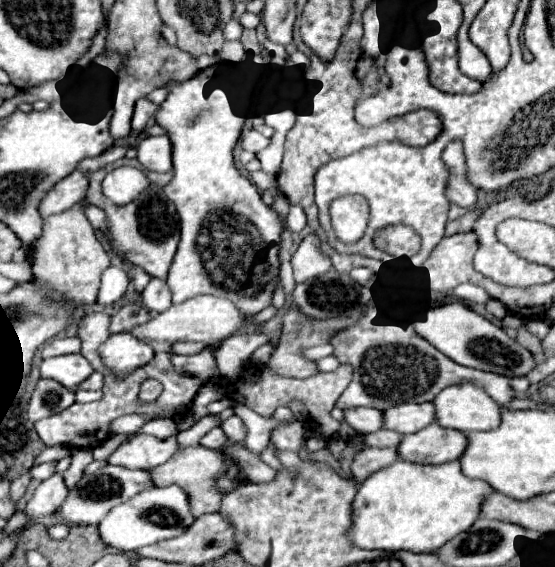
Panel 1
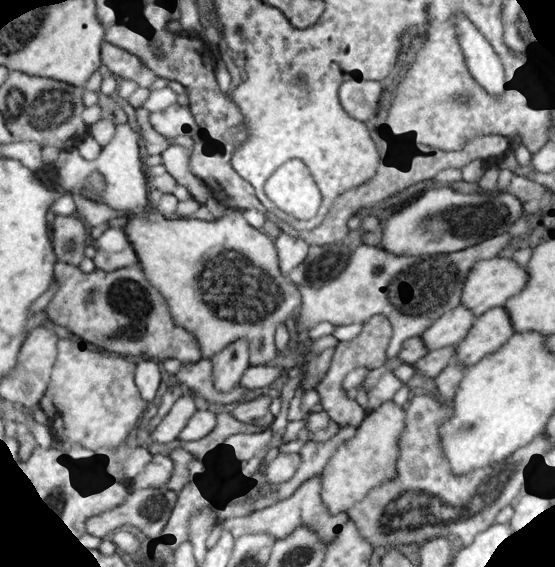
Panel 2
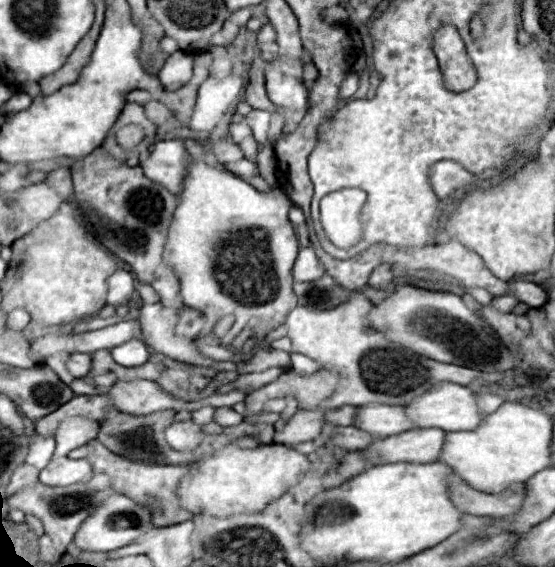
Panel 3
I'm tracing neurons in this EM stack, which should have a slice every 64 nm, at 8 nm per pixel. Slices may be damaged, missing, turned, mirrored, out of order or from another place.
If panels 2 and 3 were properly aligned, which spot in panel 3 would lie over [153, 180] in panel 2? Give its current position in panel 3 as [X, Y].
[236, 127]

